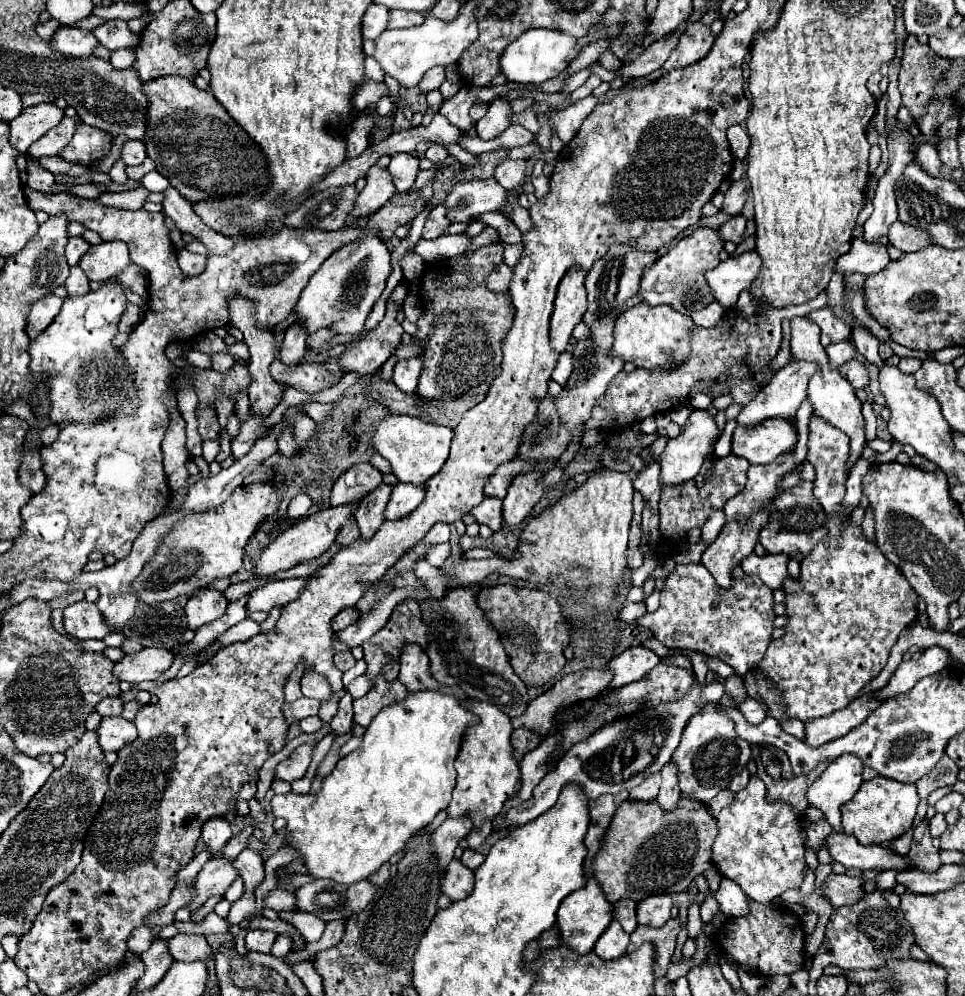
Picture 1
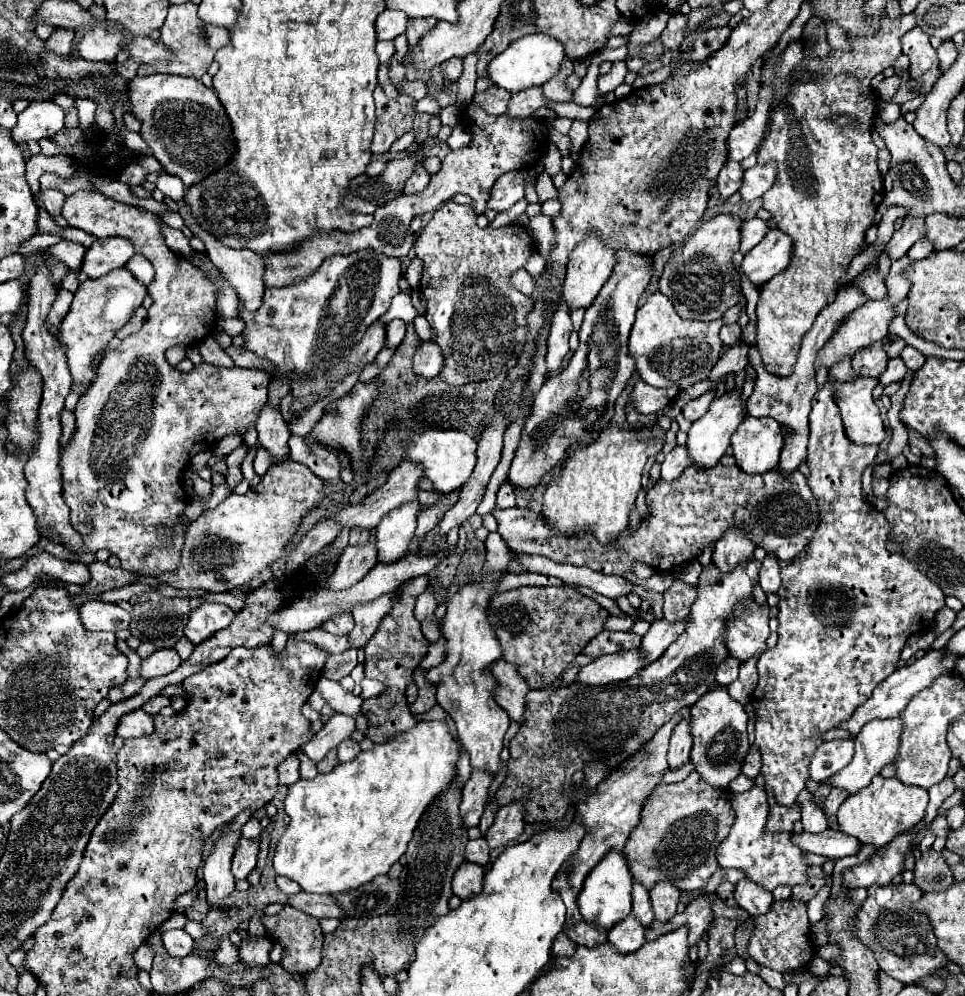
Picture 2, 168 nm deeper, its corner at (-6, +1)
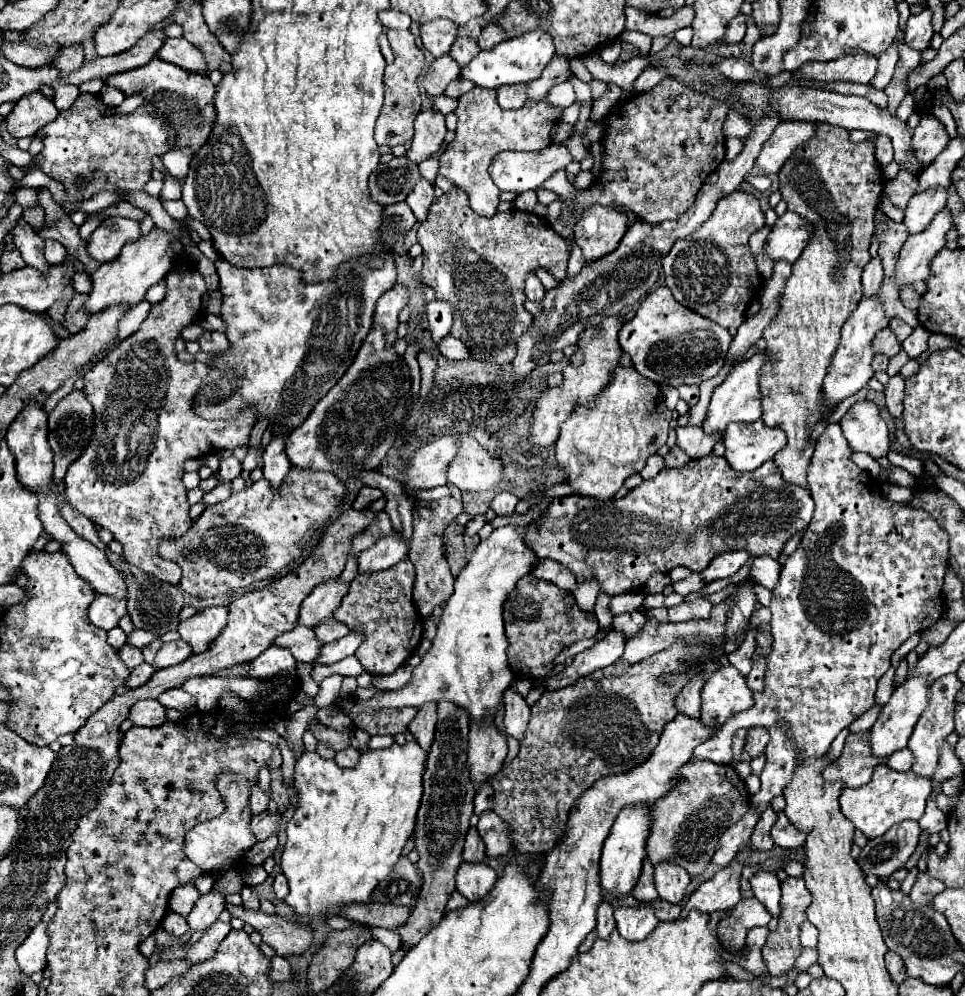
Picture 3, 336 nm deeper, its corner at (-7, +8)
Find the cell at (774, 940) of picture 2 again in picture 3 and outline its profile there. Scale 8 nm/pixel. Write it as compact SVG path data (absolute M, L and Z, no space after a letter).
M786 878L782 882L782 912L778 916L778 928L774 932L770 932L764 948L762 948L762 960L766 964L766 970L770 976L784 976L794 960L800 956L802 946L800 946L800 926L806 920L806 908L812 902L812 894L808 892L808 888L804 886L802 878Z

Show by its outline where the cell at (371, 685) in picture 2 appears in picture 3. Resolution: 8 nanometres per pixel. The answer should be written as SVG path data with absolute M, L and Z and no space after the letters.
M404 664L390 676L374 676L374 688L380 688L380 690L400 690L400 688L406 686L410 676L412 676L412 666Z

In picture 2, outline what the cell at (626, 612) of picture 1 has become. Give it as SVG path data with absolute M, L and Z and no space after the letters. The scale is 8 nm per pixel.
M517 587L493 595L487 617L503 647L503 659L517 665L531 689L545 689L603 631L609 611L569 587Z

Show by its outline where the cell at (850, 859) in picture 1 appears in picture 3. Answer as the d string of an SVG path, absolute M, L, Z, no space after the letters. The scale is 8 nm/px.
M778 812L778 820L774 822L774 826L770 830L770 836L772 836L772 840L774 840L776 846L782 846L786 850L796 850L806 840L806 834L800 832L800 830L796 830L790 824L790 820L786 818L784 812Z

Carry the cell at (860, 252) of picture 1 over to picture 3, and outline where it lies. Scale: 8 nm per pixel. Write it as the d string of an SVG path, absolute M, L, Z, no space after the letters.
M936 186L936 188L928 188L924 192L918 192L910 198L906 210L904 210L904 224L908 226L910 234L922 232L932 218L936 216L936 212L940 212L946 206L948 200L948 188Z

